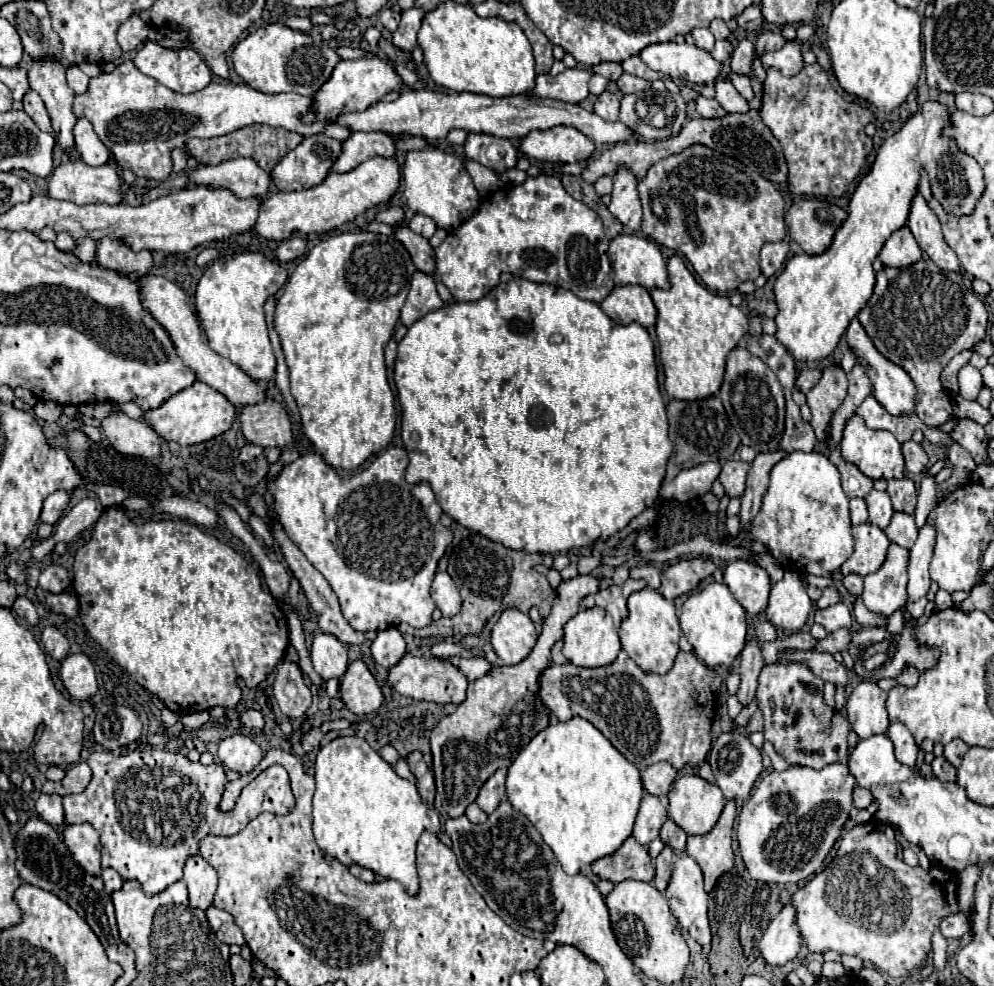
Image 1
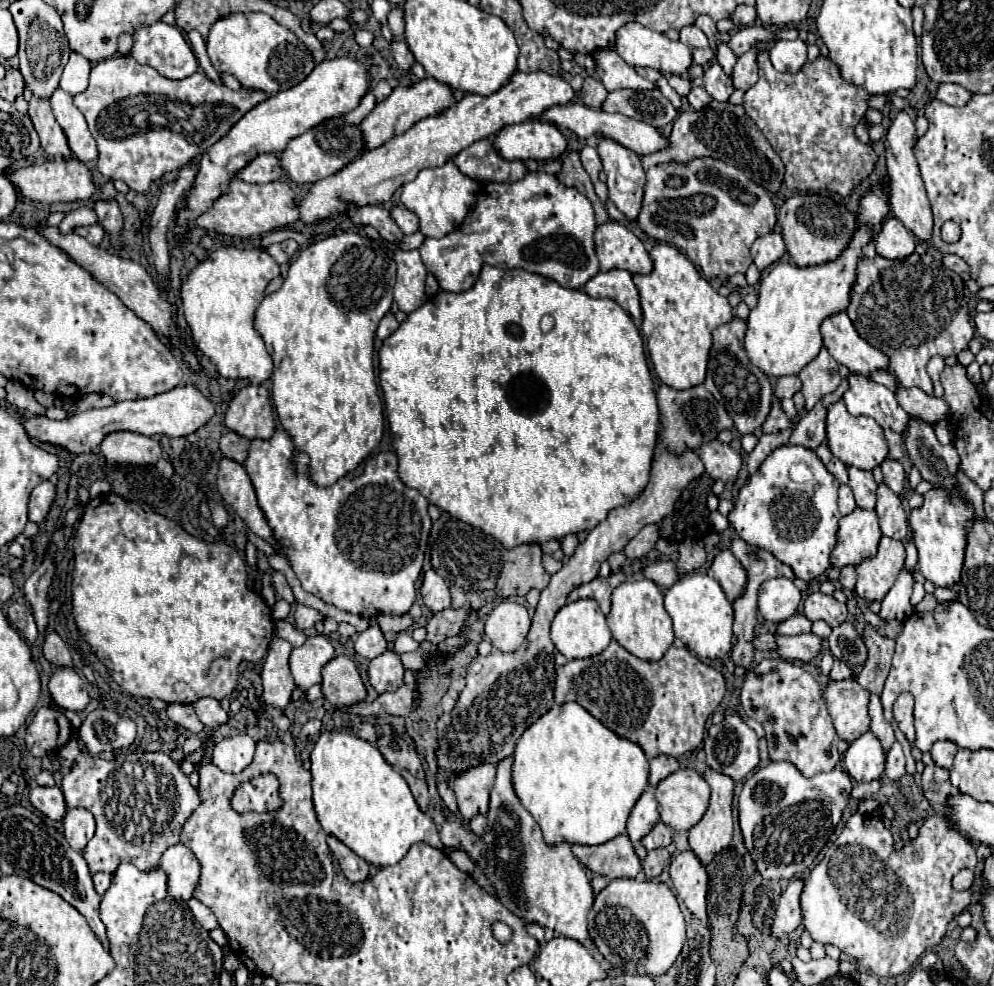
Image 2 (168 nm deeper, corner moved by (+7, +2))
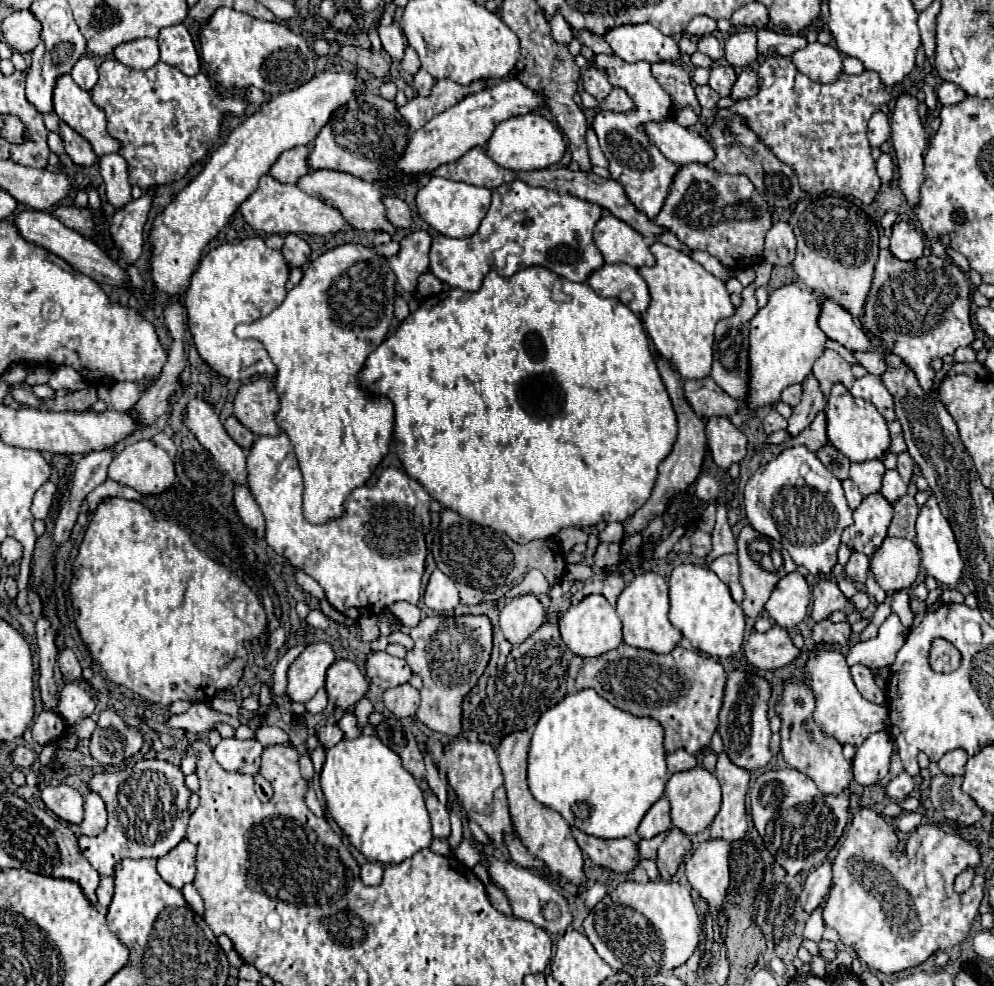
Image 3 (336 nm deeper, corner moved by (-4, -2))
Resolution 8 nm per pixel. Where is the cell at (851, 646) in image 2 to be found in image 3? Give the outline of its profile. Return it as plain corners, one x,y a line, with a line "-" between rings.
822,619
812,627
814,643
826,645
848,645
850,643
850,625
848,623
832,623
830,619

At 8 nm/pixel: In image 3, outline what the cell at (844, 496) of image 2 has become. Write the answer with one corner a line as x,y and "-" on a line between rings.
844,479
842,481
842,489
844,489
844,497
846,497
850,509
856,509
862,503
862,495
860,495
858,487
850,479

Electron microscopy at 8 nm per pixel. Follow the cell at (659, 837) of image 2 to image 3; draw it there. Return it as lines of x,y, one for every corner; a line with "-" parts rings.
660,833
660,835
652,837
652,839
638,839
638,841
636,841
638,859
640,859
640,861
642,861
642,859
654,859
654,861
656,861
656,851
658,851
660,843
664,841
664,837
666,837
666,833

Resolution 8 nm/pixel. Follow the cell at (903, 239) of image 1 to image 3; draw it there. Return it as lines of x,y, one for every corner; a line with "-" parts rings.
898,221
892,227
890,251
900,261
916,261
918,257
922,257
924,251
924,235
914,231
908,223

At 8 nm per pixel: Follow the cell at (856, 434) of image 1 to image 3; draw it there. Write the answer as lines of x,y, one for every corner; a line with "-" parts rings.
836,383
828,395
826,435
828,435
828,441
854,463
882,459
890,447
890,433
888,433
886,419
866,399
852,397
842,383

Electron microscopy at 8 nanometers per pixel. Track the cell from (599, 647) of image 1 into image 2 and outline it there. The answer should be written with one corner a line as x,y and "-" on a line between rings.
579,599
561,607
551,623
551,641
555,649
563,653
567,659
587,659
605,651
605,647
611,643
611,631
605,623
605,615
597,607
597,601

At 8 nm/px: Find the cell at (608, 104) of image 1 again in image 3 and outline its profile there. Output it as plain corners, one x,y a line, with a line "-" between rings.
596,67
584,69
584,73
582,73
582,85
584,85
584,91
588,91
598,101
602,101
612,91
612,85
608,83
604,71
600,71

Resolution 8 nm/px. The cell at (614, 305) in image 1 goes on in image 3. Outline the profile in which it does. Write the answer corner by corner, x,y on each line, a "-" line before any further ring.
604,263
600,269
592,271
586,283
600,295
600,297
618,297
622,291
632,291
632,311
642,315
648,309
650,295
648,285
638,275
638,271
626,263
608,265

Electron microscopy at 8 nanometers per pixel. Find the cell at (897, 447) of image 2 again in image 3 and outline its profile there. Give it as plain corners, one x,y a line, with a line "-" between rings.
892,421
892,423
888,423
888,429
890,429
890,451
896,453
896,455
906,451
906,443
904,443
904,437
902,437
900,423

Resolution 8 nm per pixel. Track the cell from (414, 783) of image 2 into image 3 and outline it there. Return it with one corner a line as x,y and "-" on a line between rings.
426,793
426,807
430,813
432,821
432,833
438,839
448,839
450,835
450,819
448,819
448,809
442,805
434,793

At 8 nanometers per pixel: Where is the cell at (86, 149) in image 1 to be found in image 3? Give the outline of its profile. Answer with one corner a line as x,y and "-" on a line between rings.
60,75
54,85
54,111
56,115
70,125
76,133
88,139
98,157
114,153
120,149
120,143
110,137
106,129
106,115
100,107
92,103
88,91
80,89
72,75

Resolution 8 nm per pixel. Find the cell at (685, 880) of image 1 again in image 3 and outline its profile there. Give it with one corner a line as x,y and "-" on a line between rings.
708,839
696,847
686,861
688,883
708,901
720,907
730,885
730,843
726,839

